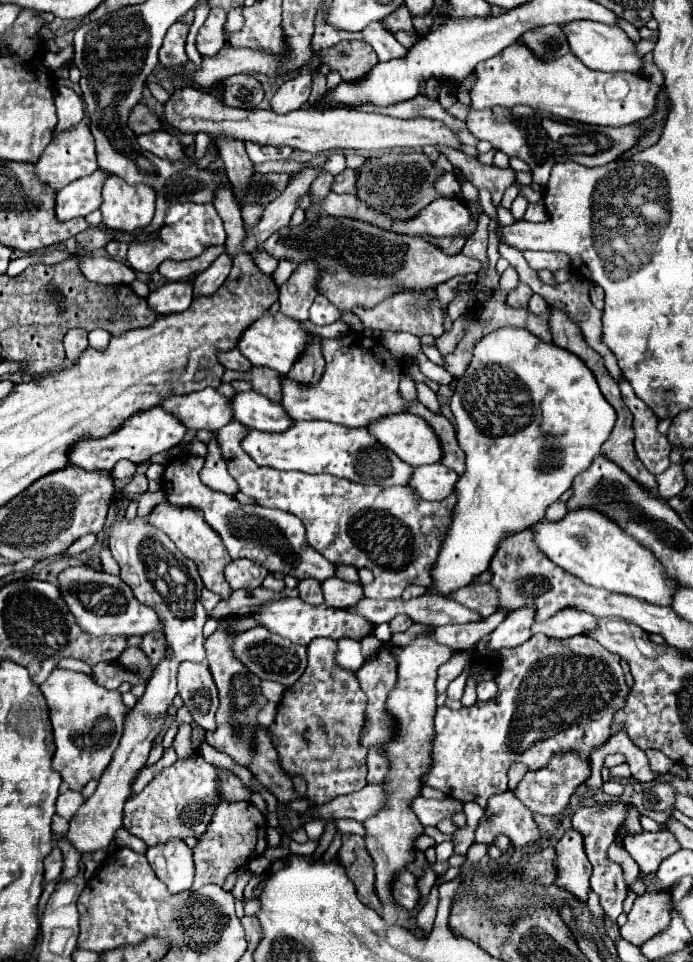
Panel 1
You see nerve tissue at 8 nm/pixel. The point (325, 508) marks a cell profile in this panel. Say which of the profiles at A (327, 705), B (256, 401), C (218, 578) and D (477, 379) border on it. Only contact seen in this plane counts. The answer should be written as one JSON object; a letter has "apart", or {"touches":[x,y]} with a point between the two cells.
{"A":"apart","B":{"touches":[242,423]},"C":"apart","D":{"touches":[444,538]}}

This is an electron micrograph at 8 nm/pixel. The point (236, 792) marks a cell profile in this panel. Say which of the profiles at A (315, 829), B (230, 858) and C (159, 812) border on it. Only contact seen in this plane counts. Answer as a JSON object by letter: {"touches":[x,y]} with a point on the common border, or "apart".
{"A":"apart","B":{"touches":[234,799]},"C":{"touches":[217,783]}}

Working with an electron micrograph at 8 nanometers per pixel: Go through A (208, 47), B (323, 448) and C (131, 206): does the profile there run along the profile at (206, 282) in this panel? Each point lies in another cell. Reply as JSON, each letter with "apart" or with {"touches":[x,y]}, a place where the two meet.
{"A":"apart","B":"apart","C":"apart"}

